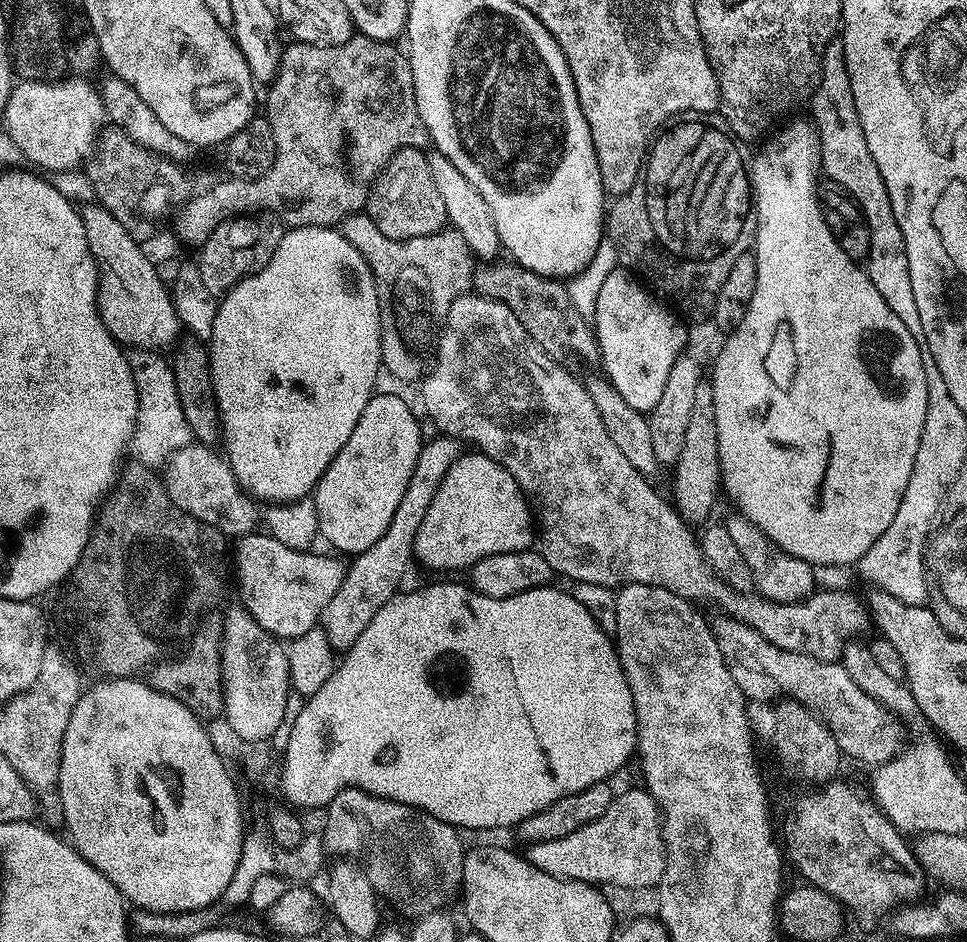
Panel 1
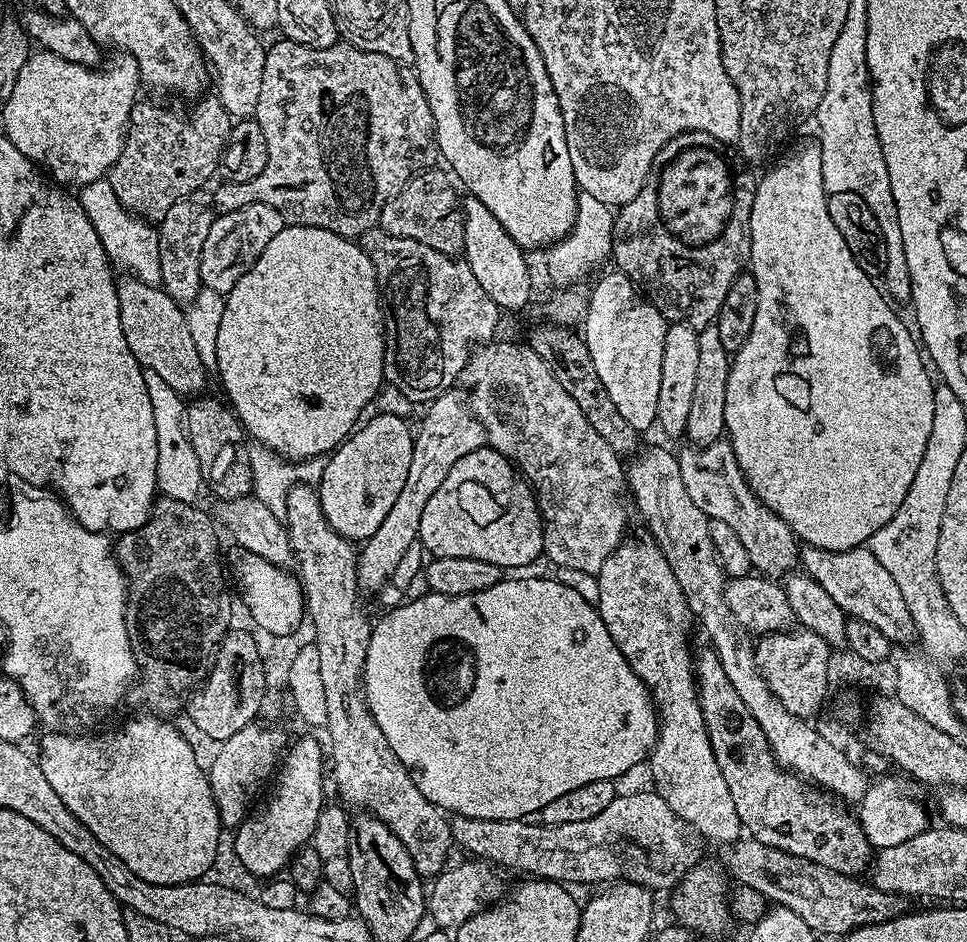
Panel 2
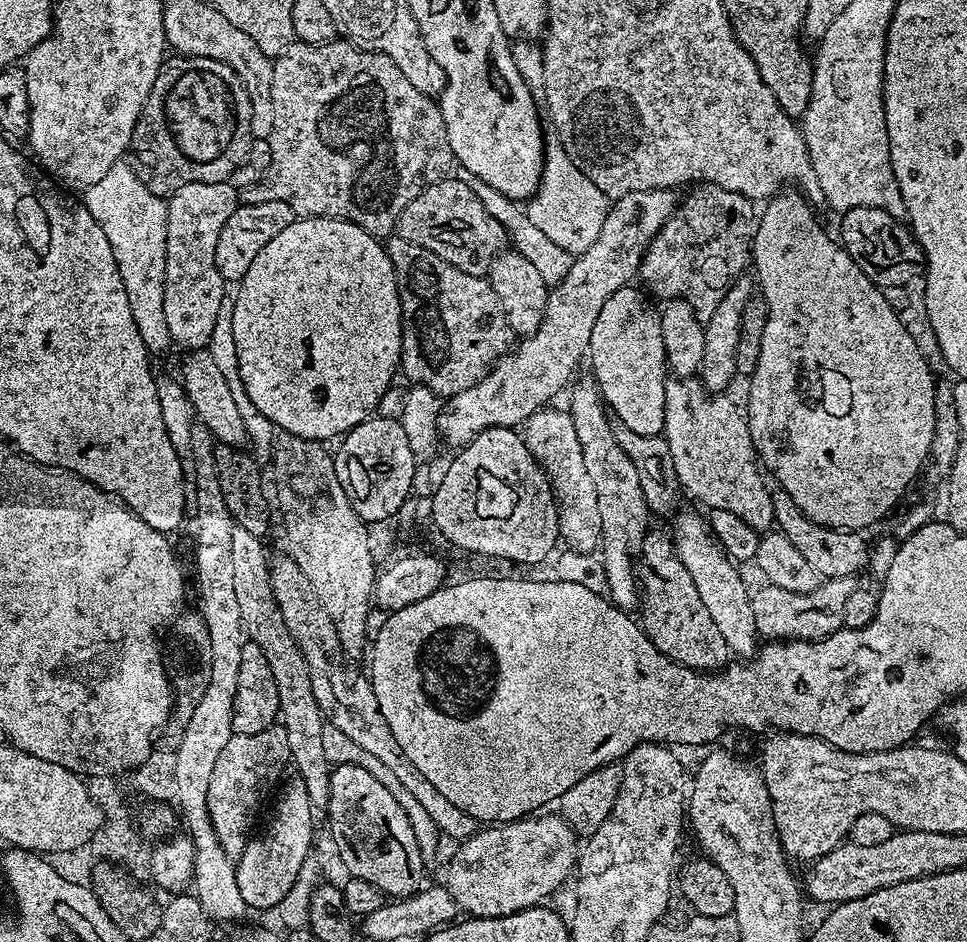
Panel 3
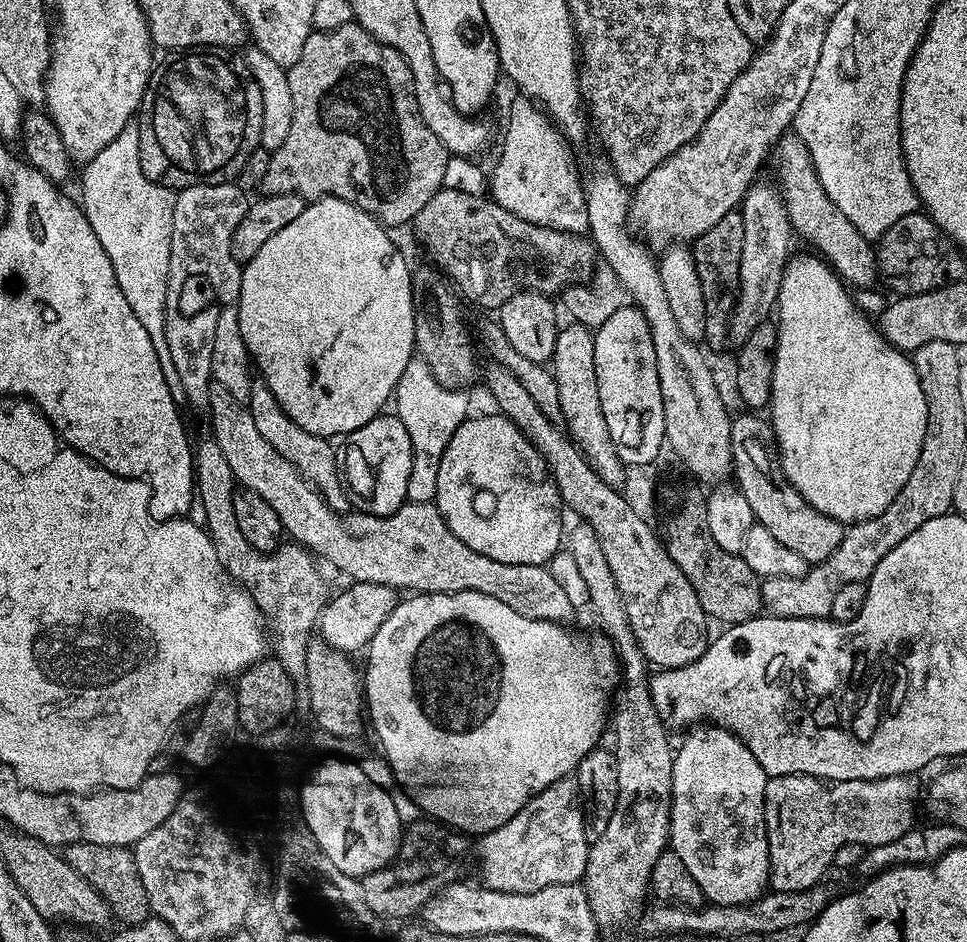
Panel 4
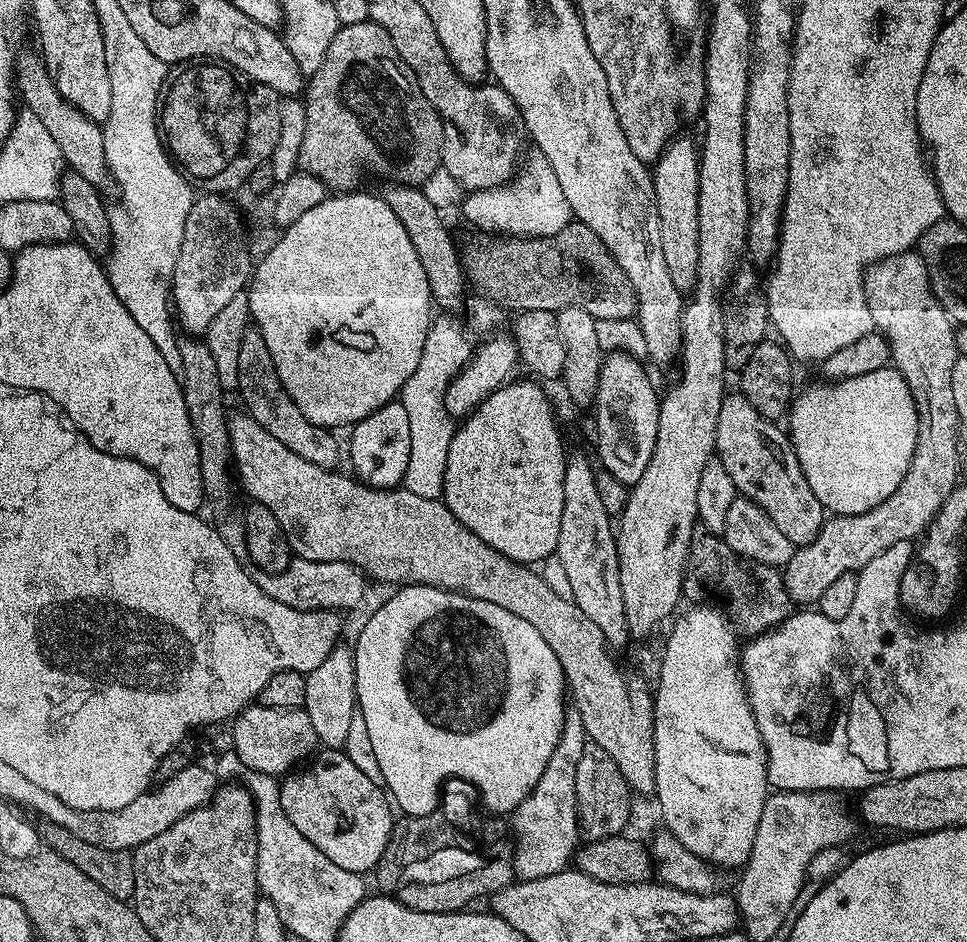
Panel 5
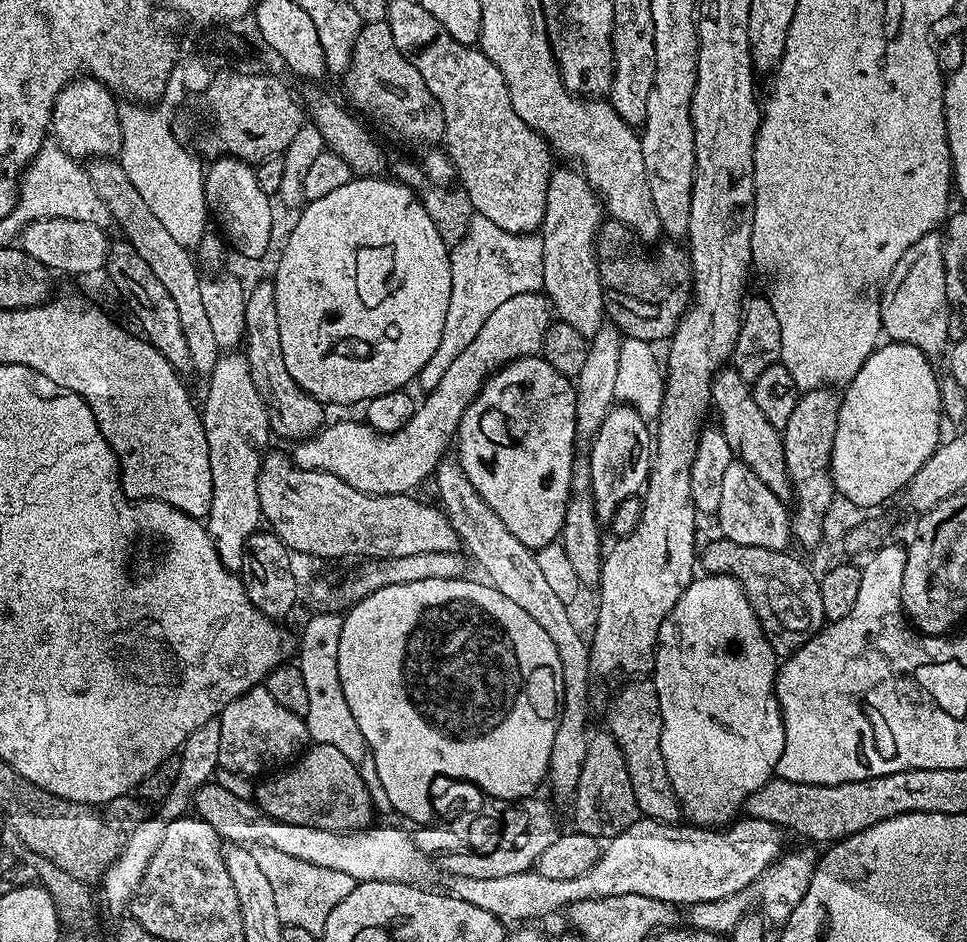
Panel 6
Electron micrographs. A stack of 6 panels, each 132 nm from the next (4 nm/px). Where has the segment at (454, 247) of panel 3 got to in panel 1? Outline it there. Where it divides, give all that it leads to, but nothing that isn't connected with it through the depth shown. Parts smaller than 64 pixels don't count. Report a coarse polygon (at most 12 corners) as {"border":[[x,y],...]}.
{"border":[[395,152],[366,215],[386,238],[445,227],[428,160]]}

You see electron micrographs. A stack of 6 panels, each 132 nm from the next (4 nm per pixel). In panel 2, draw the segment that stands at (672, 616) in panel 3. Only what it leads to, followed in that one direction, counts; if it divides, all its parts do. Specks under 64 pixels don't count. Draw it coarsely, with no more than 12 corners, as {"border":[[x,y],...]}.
{"border":[[715,648],[695,649],[710,746],[751,839],[854,877],[843,803],[777,764]]}

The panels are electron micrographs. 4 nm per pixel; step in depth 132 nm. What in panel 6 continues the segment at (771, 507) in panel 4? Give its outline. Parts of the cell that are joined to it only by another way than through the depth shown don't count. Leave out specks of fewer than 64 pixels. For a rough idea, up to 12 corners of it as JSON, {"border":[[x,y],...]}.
{"border":[[725,366],[712,408],[733,457],[782,501],[793,499],[781,429],[749,381]]}

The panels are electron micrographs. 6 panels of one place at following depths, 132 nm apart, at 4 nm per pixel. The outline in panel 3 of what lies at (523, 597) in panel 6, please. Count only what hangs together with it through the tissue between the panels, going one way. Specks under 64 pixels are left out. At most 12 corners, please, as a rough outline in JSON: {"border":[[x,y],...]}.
{"border":[[558,814],[463,841],[446,887],[497,920],[573,875],[578,837]]}

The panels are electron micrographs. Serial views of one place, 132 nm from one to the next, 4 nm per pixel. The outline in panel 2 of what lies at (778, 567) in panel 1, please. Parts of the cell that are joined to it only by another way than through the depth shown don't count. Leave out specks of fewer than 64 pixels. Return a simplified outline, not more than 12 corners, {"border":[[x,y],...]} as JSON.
{"border":[[732,443],[679,449],[682,481],[752,567],[787,577],[801,545],[756,497]]}

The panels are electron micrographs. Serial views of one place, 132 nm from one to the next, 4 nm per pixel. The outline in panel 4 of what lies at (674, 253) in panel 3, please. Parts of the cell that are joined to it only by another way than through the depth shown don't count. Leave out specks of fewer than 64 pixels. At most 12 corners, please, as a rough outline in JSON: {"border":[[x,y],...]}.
{"border":[[742,214],[691,245],[706,298],[706,344],[728,344],[740,289]]}

